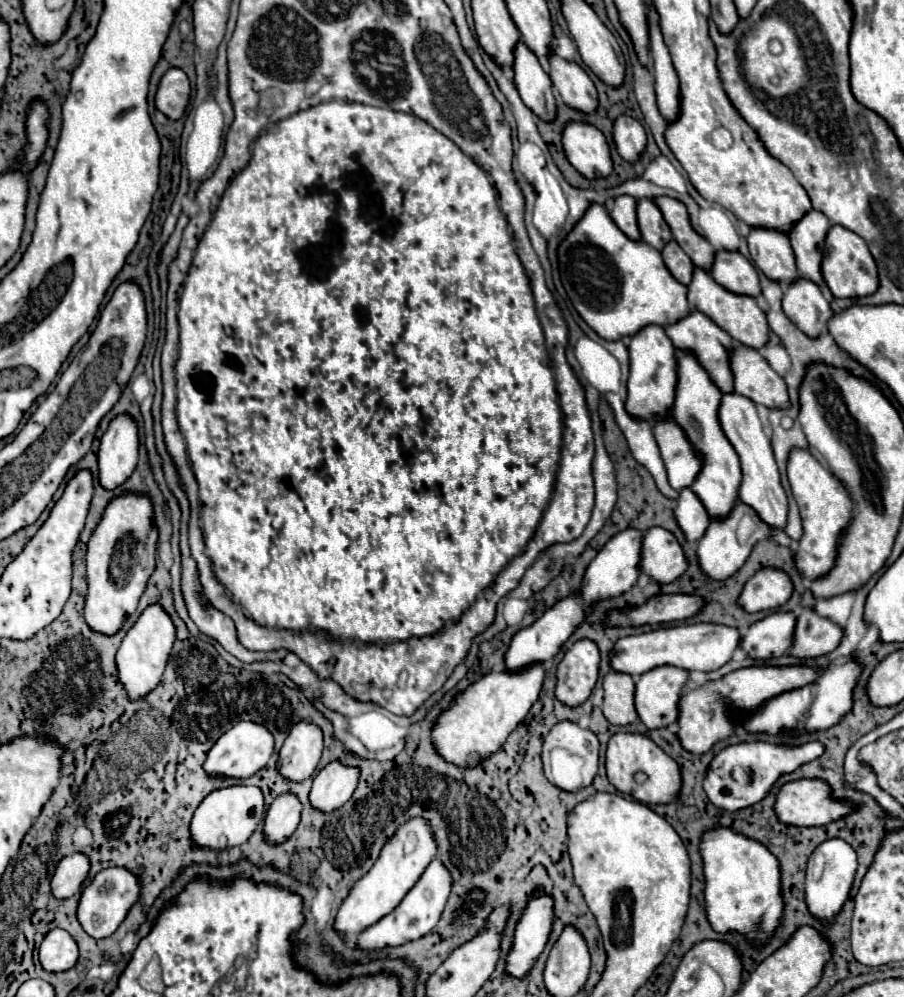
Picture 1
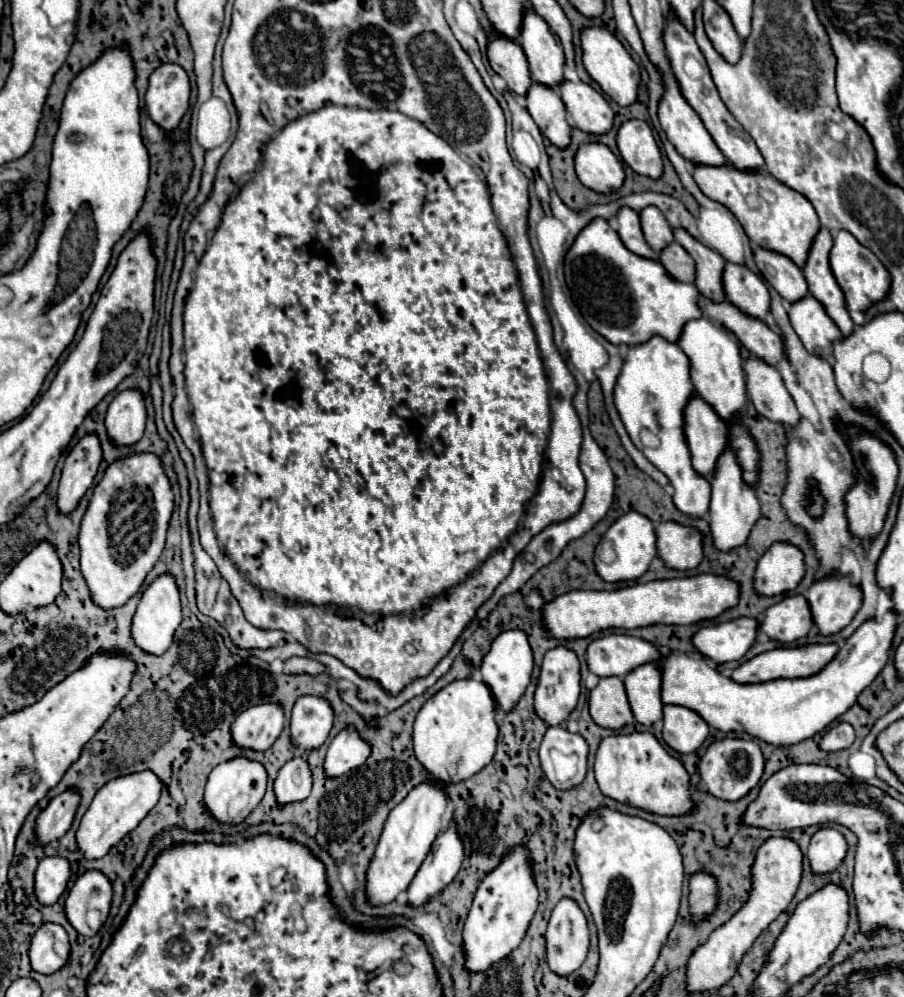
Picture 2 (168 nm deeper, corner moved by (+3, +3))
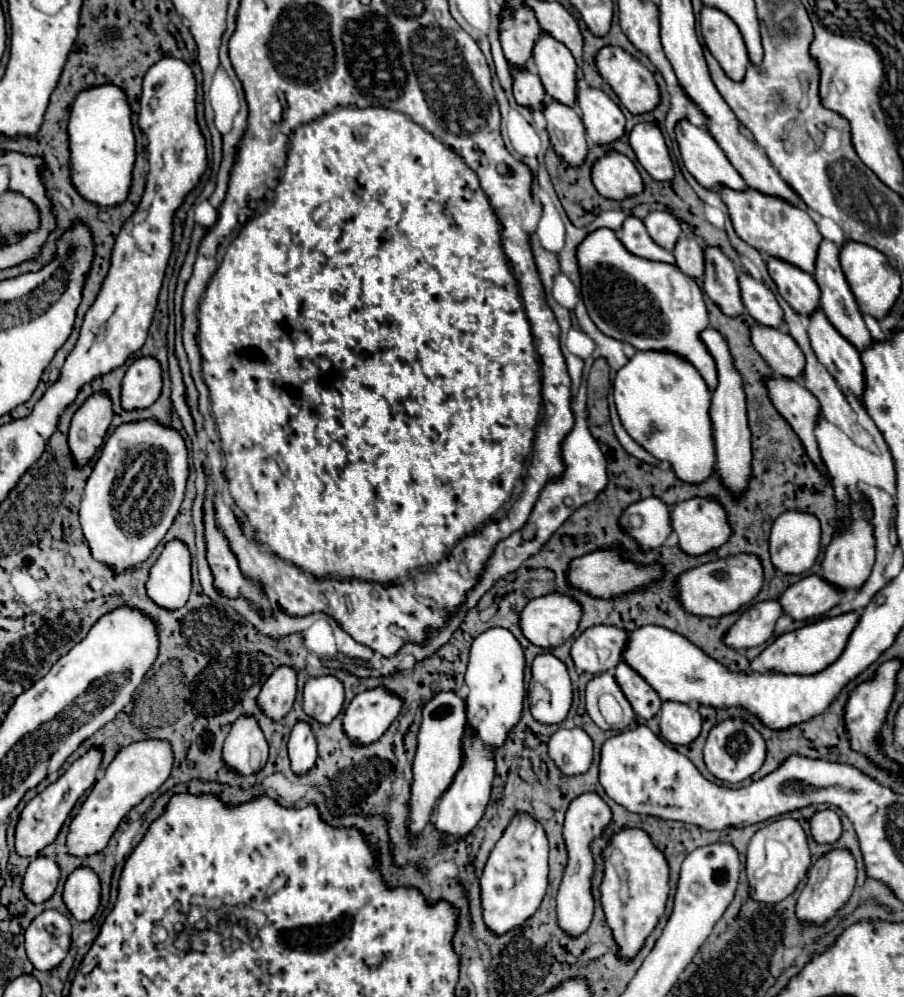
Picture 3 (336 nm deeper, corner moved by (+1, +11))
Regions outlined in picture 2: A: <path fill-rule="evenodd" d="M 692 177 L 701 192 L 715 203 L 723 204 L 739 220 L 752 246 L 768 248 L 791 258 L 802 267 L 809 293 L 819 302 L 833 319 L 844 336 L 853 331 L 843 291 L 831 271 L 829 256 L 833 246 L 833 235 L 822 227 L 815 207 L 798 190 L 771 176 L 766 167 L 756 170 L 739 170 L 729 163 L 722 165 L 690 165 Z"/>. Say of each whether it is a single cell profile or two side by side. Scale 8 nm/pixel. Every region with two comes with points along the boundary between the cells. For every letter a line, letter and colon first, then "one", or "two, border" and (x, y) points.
A: two, border (821, 226), (810, 243), (803, 266)

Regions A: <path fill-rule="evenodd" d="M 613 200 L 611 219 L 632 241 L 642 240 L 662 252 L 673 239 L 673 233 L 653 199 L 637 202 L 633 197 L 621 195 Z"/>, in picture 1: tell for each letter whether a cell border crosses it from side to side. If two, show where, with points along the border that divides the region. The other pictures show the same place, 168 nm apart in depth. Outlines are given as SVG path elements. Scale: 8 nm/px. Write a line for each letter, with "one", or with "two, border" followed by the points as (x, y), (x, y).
A: two, border (637, 202), (636, 221), (641, 239)

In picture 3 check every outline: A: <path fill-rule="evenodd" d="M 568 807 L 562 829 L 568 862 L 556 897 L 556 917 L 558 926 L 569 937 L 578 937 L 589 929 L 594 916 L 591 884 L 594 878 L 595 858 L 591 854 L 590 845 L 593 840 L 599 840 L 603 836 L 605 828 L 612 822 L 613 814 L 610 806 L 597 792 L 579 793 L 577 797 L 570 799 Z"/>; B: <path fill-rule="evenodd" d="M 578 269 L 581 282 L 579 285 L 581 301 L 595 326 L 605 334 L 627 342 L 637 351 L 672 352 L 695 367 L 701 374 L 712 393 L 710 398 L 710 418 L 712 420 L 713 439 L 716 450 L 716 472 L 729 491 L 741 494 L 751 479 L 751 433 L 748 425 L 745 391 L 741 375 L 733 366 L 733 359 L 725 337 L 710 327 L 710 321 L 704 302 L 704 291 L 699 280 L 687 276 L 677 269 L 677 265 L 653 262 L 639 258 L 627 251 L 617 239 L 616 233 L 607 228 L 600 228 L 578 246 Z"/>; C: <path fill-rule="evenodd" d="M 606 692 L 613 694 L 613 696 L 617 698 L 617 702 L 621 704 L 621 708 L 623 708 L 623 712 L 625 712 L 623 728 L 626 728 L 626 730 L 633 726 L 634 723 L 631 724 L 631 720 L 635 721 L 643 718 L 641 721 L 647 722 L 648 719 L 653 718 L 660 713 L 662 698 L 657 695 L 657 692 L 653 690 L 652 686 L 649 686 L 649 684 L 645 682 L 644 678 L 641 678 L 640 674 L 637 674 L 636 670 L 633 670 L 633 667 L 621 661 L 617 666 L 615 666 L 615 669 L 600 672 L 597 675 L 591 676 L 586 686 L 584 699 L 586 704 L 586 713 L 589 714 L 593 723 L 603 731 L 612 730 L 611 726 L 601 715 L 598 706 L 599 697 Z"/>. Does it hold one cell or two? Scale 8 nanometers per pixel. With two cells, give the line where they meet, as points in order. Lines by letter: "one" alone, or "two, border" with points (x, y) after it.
A: one
B: two, border (710, 327), (706, 327), (700, 333), (700, 338), (716, 367), (717, 385), (711, 392)
C: two, border (611, 670), (616, 683), (620, 687), (620, 691), (637, 718)

